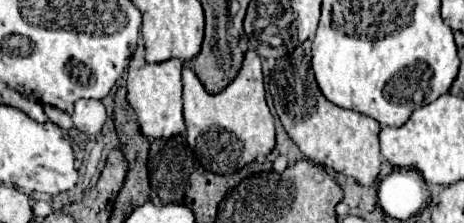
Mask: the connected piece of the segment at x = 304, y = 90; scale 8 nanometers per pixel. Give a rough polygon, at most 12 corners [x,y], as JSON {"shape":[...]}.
{"shape":[[311,41],[277,59],[269,93],[301,153],[371,187],[379,123],[329,103]]}

